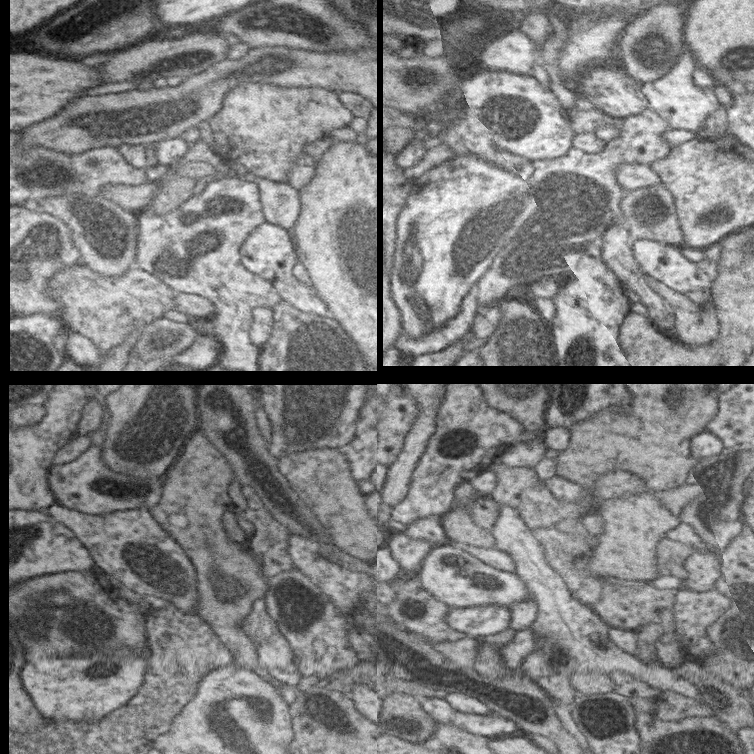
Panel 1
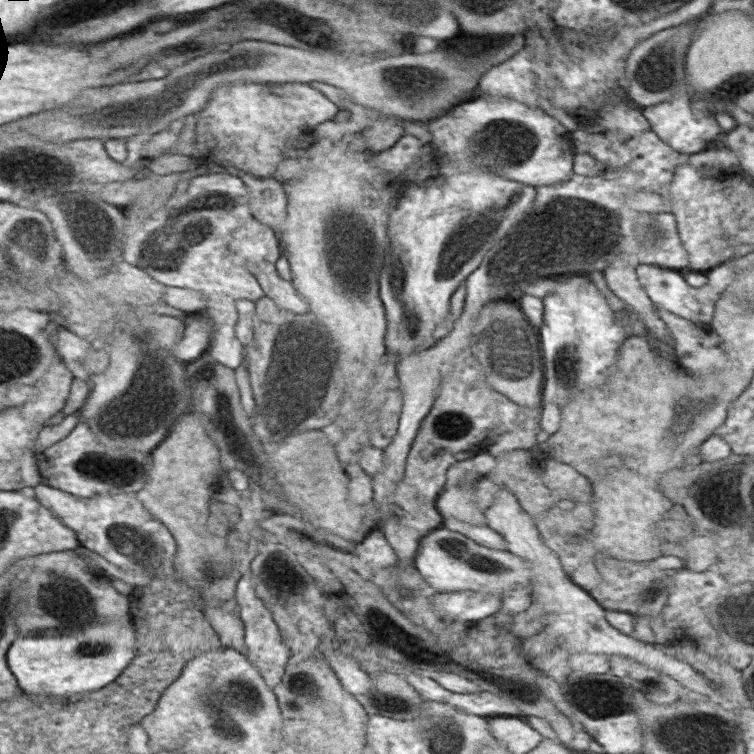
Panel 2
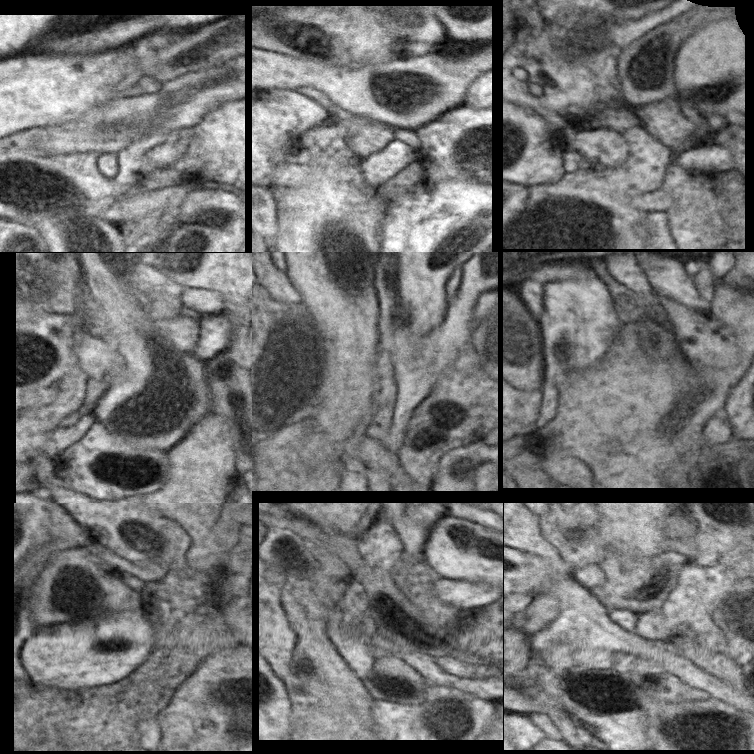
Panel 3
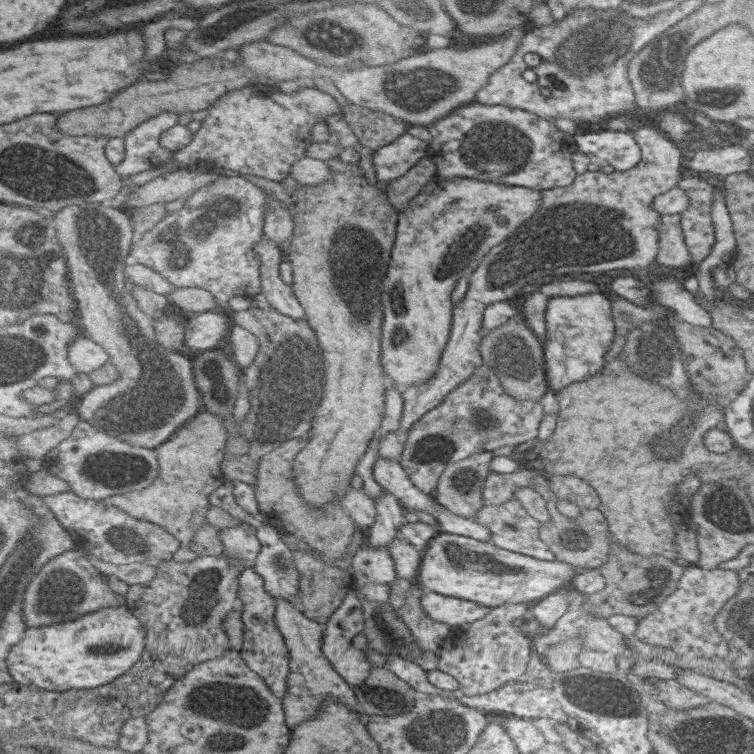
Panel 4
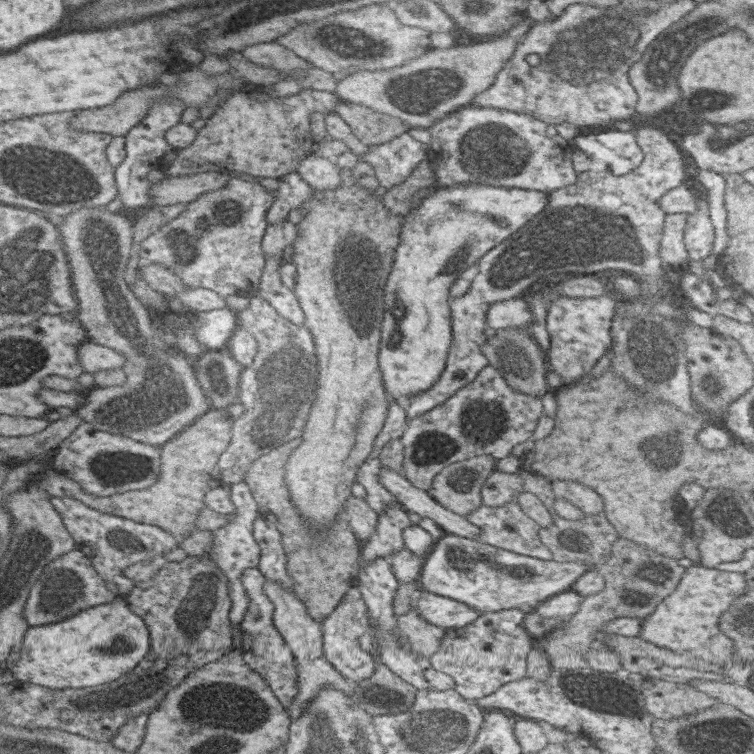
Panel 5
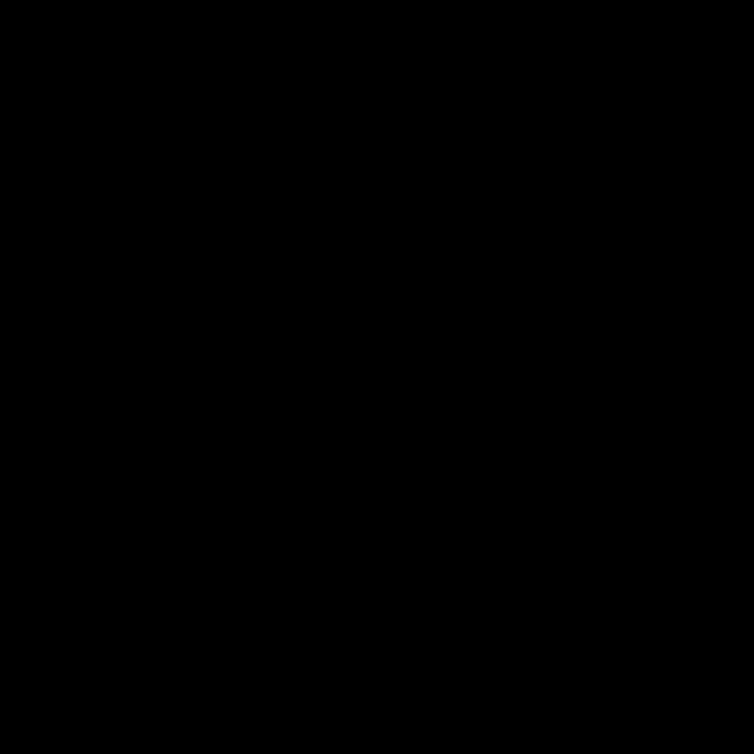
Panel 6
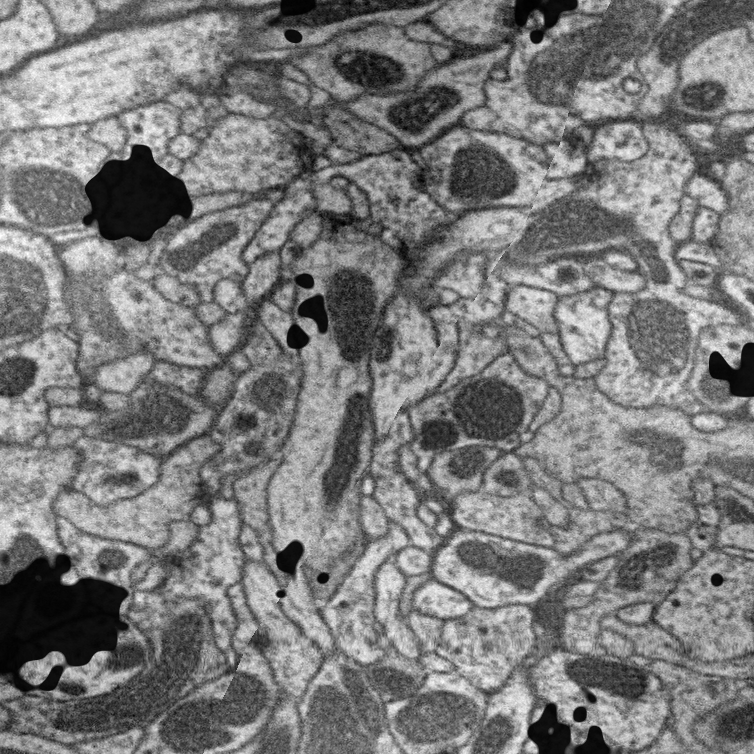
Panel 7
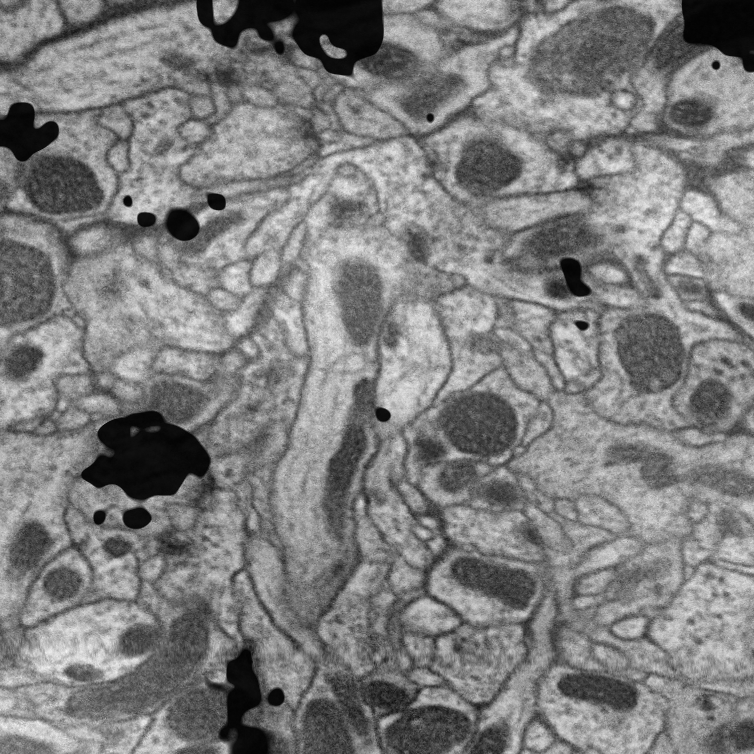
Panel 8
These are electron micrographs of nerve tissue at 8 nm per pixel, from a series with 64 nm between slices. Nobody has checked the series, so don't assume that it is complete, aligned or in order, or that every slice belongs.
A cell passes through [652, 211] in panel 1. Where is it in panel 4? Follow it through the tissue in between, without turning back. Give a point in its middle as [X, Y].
[673, 253]

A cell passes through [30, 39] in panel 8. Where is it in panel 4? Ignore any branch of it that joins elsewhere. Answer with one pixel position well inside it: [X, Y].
[35, 2]

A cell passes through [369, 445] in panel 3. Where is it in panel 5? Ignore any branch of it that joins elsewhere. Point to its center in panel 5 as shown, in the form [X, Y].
[413, 500]

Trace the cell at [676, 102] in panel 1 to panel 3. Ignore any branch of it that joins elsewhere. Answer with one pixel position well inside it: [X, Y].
[664, 121]

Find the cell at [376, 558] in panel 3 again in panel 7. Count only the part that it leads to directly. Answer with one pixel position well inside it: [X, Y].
[390, 583]

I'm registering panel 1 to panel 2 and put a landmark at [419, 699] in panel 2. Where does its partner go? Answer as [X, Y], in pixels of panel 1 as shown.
[425, 718]

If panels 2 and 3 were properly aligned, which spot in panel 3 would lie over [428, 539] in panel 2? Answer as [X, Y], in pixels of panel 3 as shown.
[435, 524]

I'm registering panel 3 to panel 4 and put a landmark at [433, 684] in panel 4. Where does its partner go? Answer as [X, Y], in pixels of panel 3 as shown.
[440, 669]

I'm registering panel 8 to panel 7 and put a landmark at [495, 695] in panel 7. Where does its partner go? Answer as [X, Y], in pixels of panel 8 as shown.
[487, 709]

